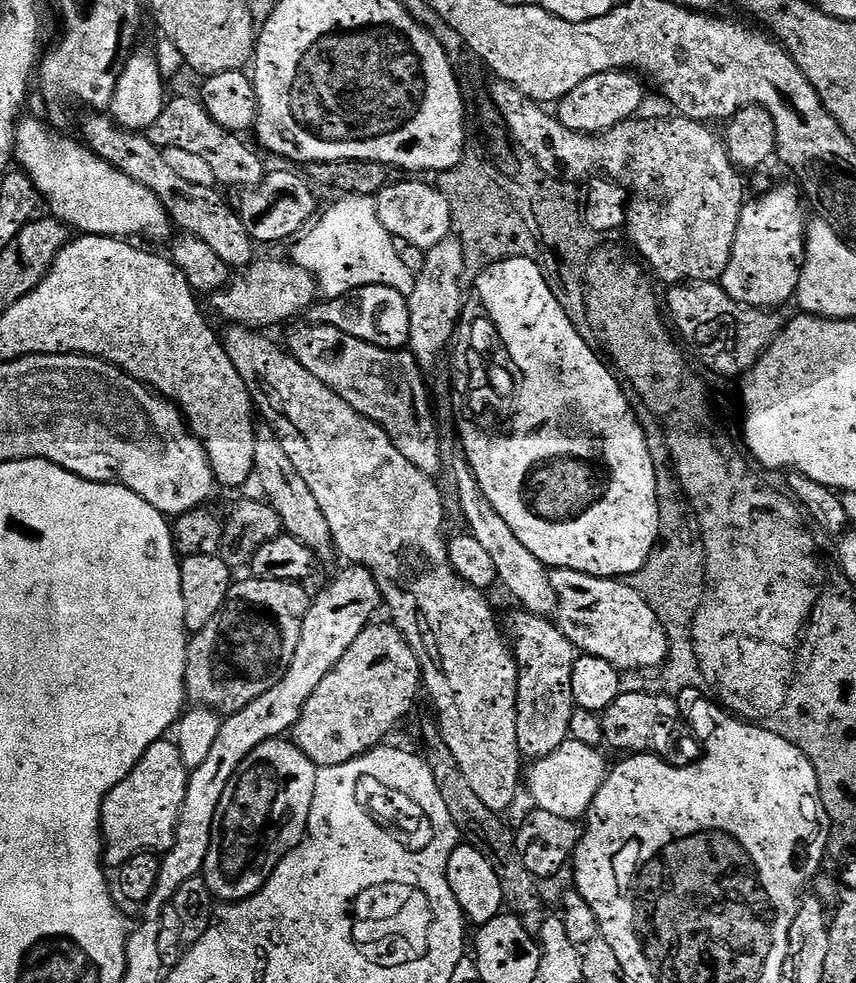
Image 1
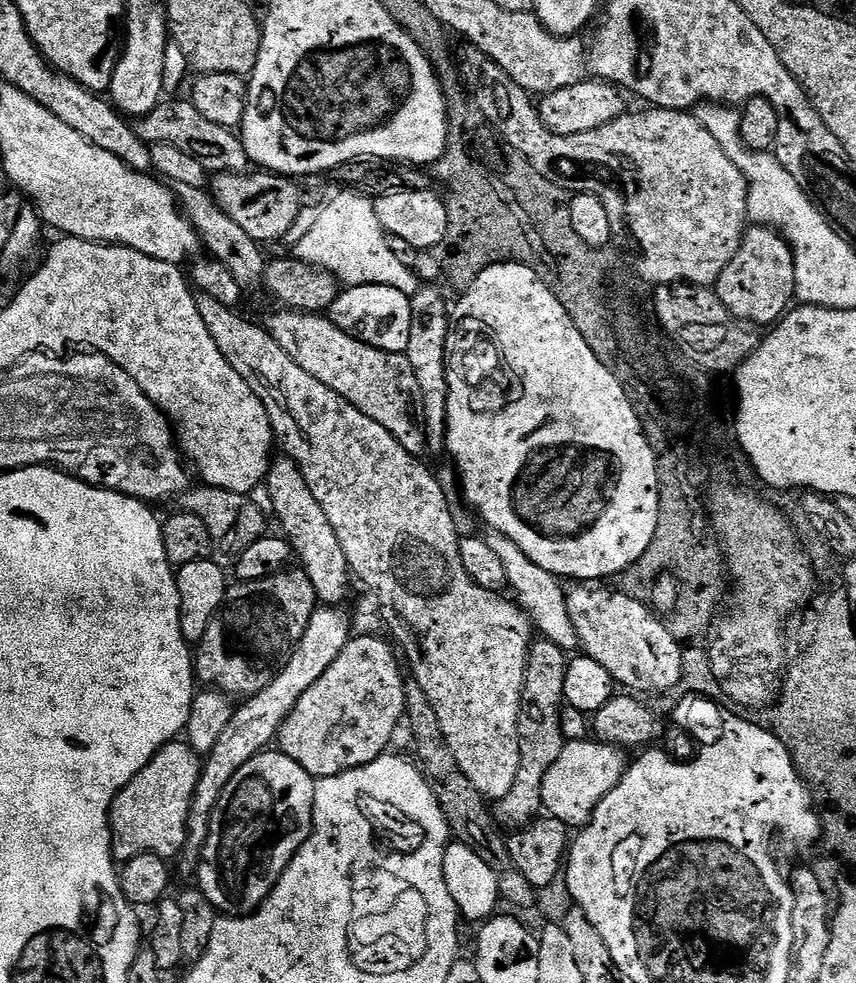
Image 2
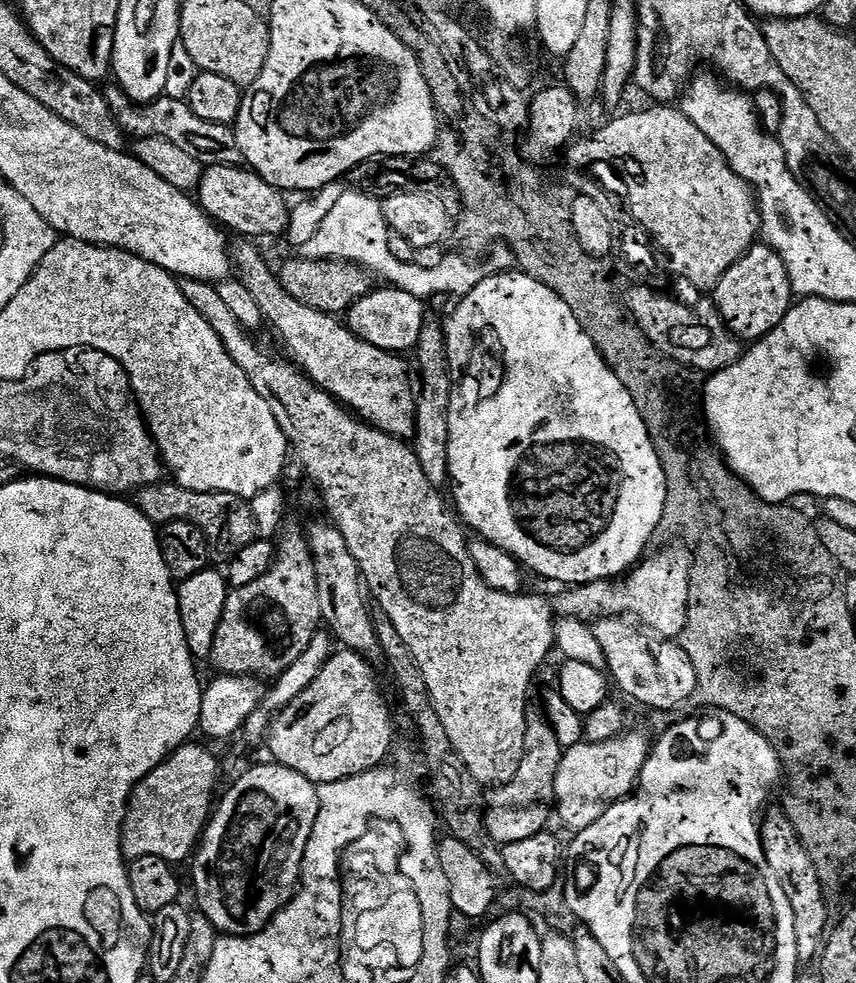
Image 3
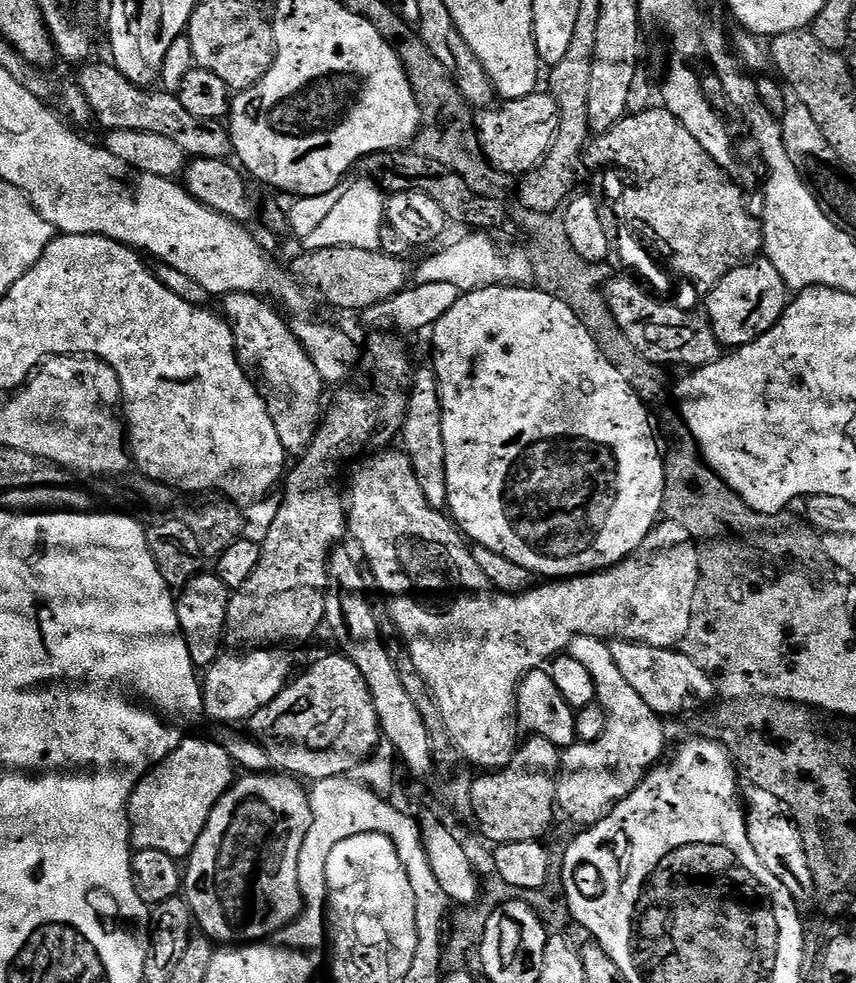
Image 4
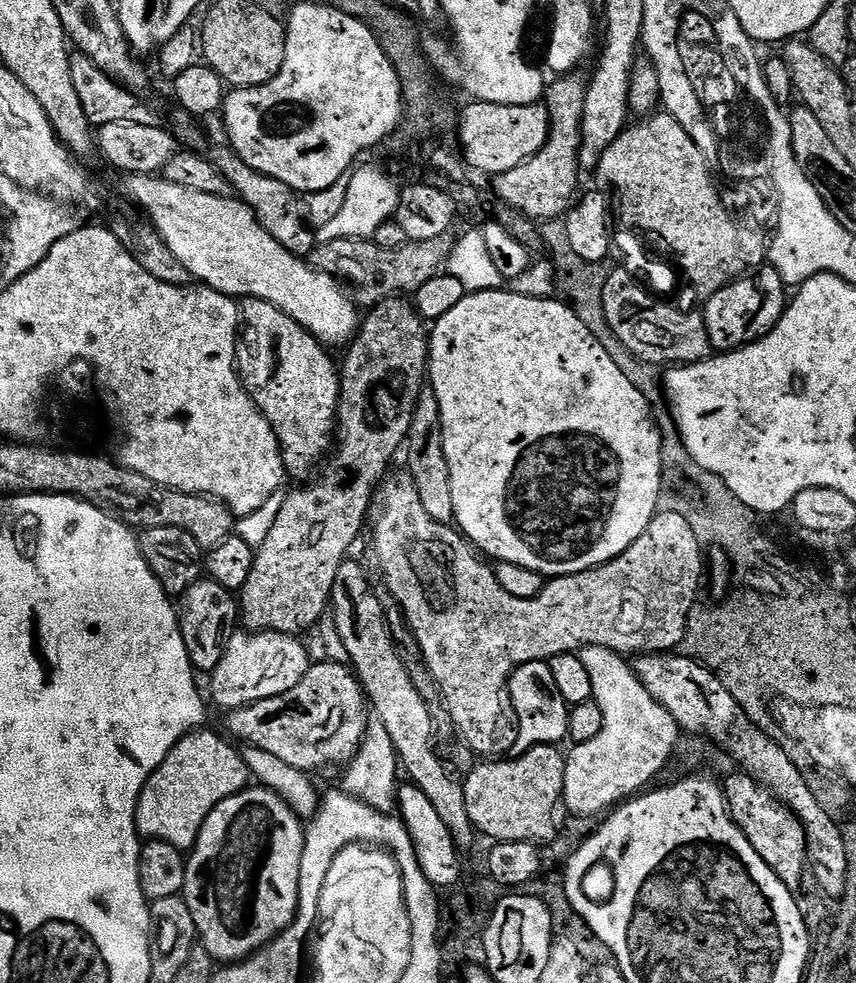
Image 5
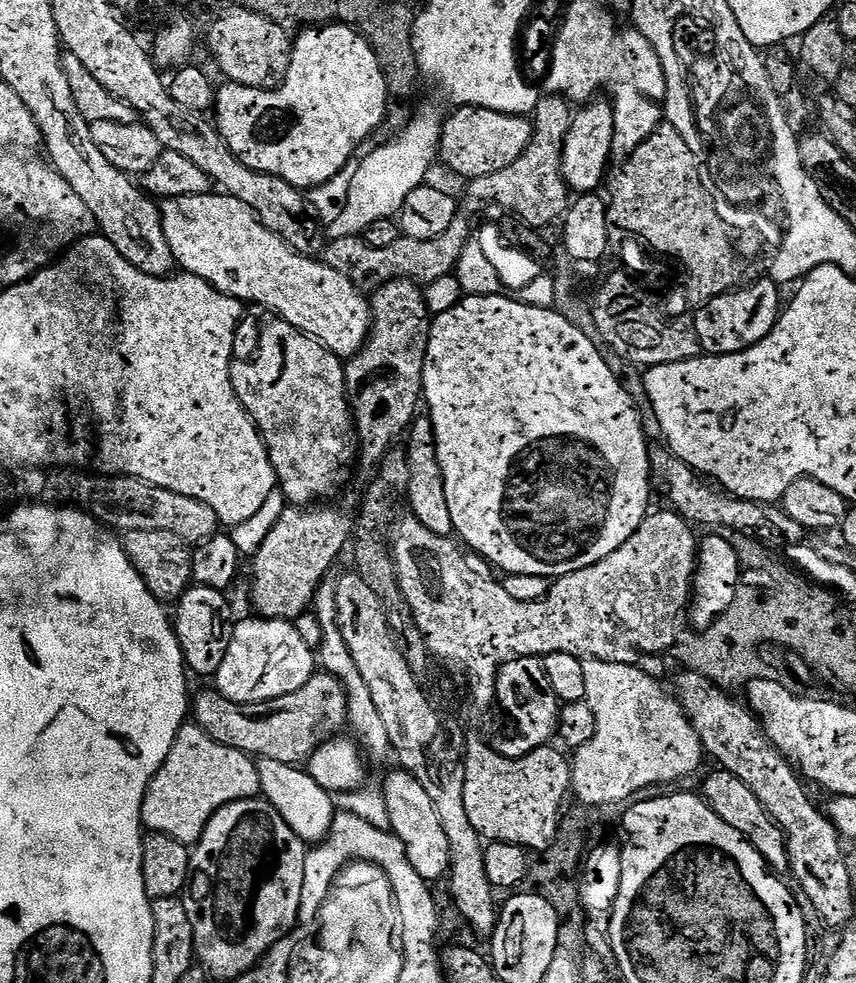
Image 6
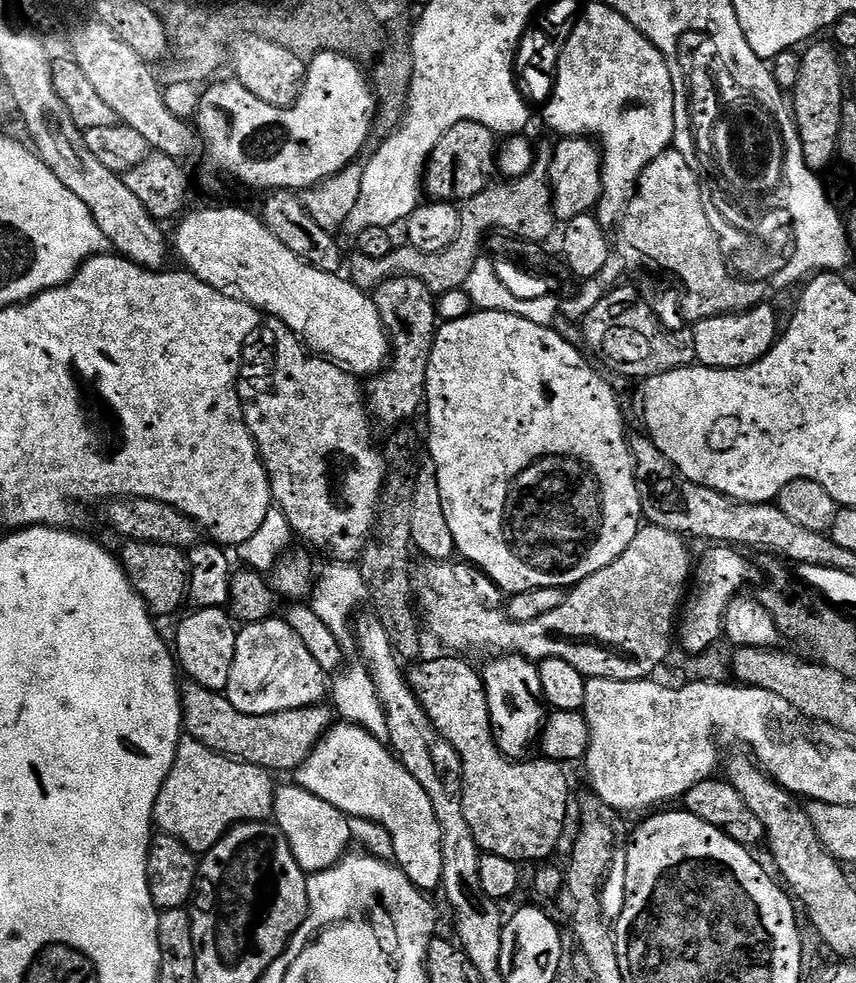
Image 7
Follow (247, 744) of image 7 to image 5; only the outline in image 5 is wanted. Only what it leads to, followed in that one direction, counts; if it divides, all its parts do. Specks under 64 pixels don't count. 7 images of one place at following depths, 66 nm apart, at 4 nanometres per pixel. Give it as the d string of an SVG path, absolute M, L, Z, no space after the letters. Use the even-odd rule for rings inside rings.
M313 663L302 682L298 682L298 686L289 692L231 709L227 713L227 735L233 741L241 740L236 741L241 745L249 744L264 752L265 757L282 758L286 766L294 766L309 774L315 773L315 768L324 768L327 764L347 765L355 759L364 741L370 705L364 695L364 687L348 664L323 663Z

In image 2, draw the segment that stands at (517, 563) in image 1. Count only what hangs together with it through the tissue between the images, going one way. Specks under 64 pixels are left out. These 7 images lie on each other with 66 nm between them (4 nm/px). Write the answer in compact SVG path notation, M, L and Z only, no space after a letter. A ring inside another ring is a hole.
M492 534L487 537L487 542L490 550L494 550L498 558L502 558L502 566L506 566L508 588L516 591L515 599L520 607L532 617L535 631L543 639L557 644L559 648L579 649L580 639L574 630L574 622L570 622L566 588L563 588L565 585L554 574L550 574L550 570L542 570L542 566L530 562L530 558L526 558L526 554L522 554L522 550L514 542L510 542L510 538Z

